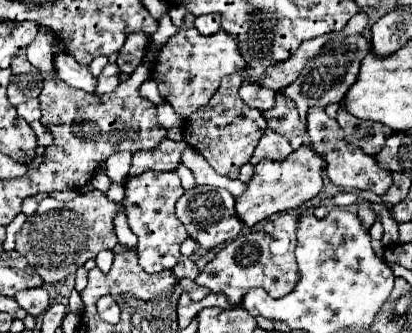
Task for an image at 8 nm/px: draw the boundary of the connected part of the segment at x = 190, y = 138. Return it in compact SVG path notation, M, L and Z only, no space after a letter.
M239 73L225 77L217 93L211 97L211 101L205 107L197 109L193 117L187 117L185 119L187 125L183 127L183 141L197 153L201 153L219 175L225 175L229 179L237 179L239 167L251 159L261 135L267 129L267 121L263 119L261 111L251 111L241 101L237 93L239 85L241 85Z

